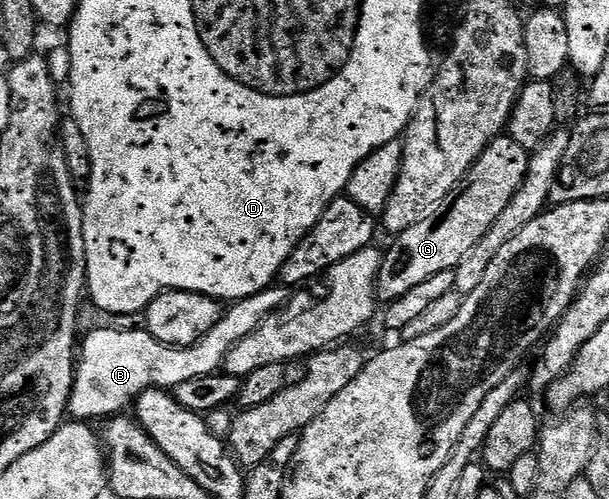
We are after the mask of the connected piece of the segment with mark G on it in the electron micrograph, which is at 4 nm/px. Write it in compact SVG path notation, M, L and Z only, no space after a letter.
M509 134L495 138L486 147L484 154L474 163L474 167L470 169L468 183L449 201L445 211L432 220L425 220L408 230L397 233L395 240L398 241L391 246L390 252L388 248L385 253L382 273L378 276L381 299L386 302L396 301L416 286L420 286L422 282L428 282L436 274L455 271L460 264L464 263L475 246L494 229L495 222L506 213L507 206L514 201L518 191L526 183L526 177L529 176L531 170L530 158L531 153L528 149L520 146L520 142L516 142Z

